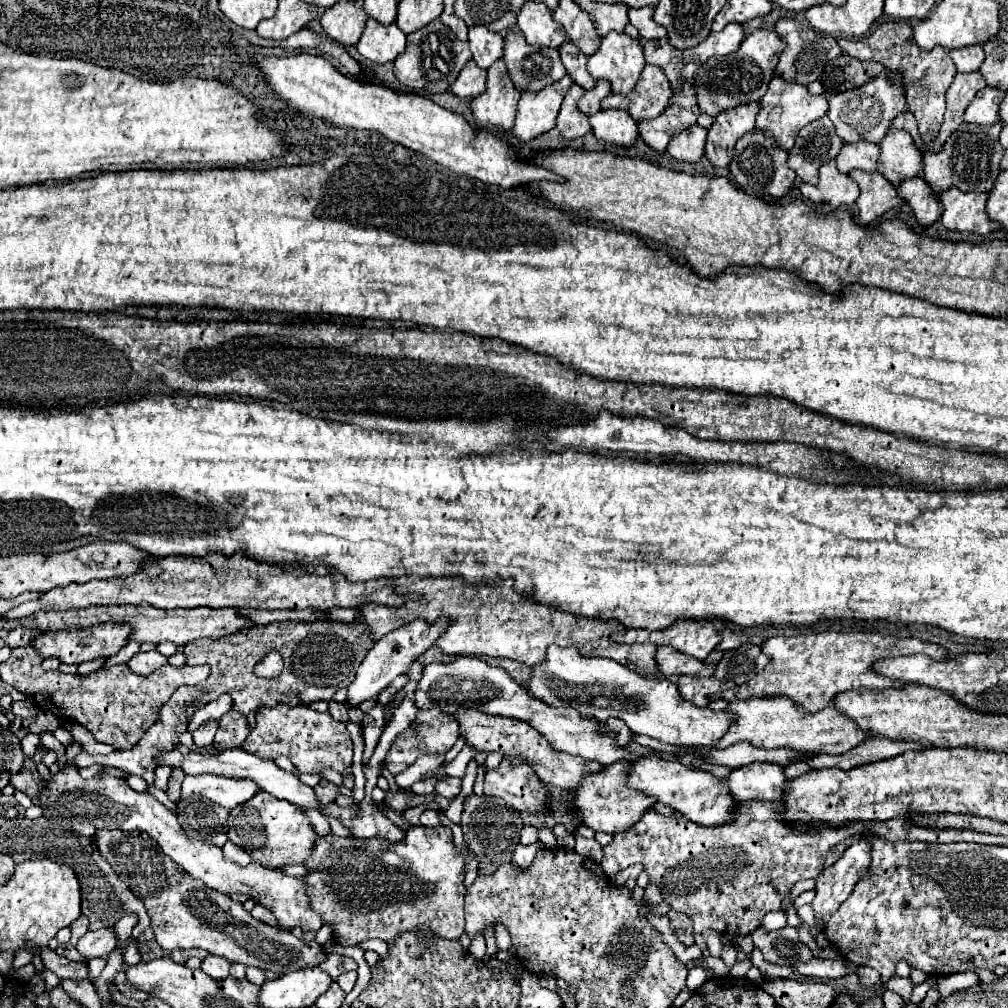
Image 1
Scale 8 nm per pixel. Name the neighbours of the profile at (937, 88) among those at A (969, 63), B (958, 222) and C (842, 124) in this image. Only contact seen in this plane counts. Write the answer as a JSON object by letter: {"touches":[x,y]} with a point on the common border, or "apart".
{"A":{"touches":[952,61]},"B":"apart","C":{"touches":[901,85]}}

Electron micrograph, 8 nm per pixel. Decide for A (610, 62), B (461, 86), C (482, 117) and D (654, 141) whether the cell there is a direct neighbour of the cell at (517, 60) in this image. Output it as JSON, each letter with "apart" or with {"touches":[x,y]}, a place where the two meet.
{"A":"apart","B":"apart","C":{"touches":[509,76]},"D":"apart"}

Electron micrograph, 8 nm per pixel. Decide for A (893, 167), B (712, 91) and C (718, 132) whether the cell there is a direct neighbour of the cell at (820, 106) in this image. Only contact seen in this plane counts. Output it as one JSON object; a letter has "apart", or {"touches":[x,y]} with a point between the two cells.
{"A":"apart","B":{"touches":[767,87]},"C":{"touches":[755,114]}}

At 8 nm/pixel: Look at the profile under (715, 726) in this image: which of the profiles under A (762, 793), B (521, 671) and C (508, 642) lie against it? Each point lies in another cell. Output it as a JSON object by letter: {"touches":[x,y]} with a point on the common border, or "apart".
{"A":"apart","B":{"touches":[530,676]},"C":{"touches":[579,653]}}

